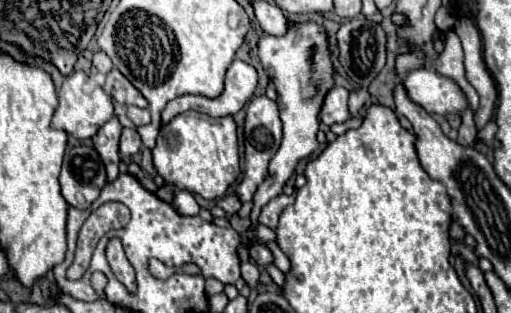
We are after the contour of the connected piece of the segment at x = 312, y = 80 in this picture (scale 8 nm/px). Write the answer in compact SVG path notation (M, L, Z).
M314 22L296 24L296 26L288 28L288 32L284 36L280 36L280 38L264 34L258 40L258 56L262 60L262 66L264 66L266 74L270 76L270 80L276 86L278 106L280 106L280 120L284 124L284 140L282 140L276 156L272 158L272 162L268 166L268 178L258 186L258 190L254 194L254 200L252 200L254 208L252 208L252 214L250 214L252 226L246 232L248 240L250 240L250 248L248 248L250 256L254 258L254 262L258 266L268 266L268 264L274 262L274 256L272 256L270 248L264 242L258 242L258 234L256 234L258 216L260 216L260 210L272 198L282 194L284 184L294 174L296 162L300 158L306 158L308 154L312 154L318 148L318 142L316 142L318 112L320 112L320 106L322 106L322 100L324 100L326 92L334 86L334 80L332 80L334 68L332 68L332 62L330 62L324 28L314 24Z

